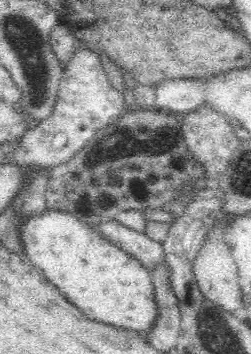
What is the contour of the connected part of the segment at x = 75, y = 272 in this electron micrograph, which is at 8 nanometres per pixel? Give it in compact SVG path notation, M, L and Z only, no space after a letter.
M47 208L42 215L26 220L21 227L20 240L24 245L24 257L32 263L32 266L41 268L47 280L88 318L118 328L133 330L139 334L152 330L158 318L158 305L156 305L151 271L124 249L94 231L93 226L86 225L72 214L50 211Z

